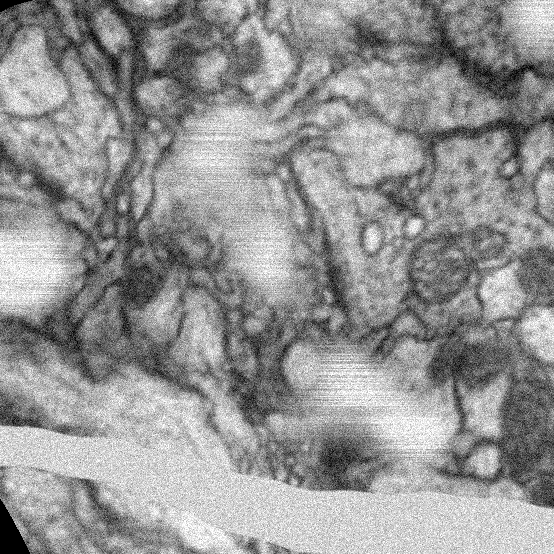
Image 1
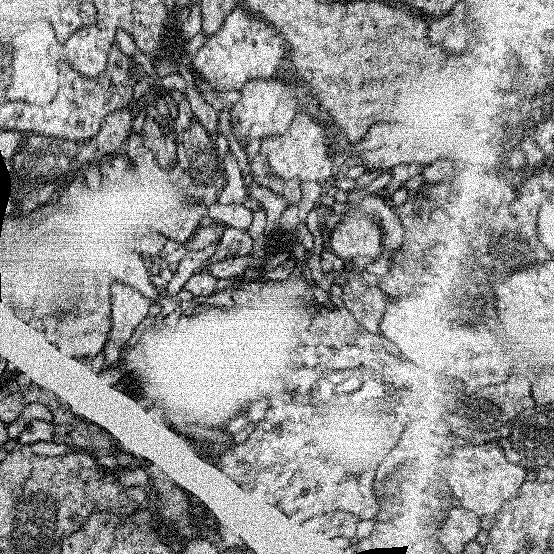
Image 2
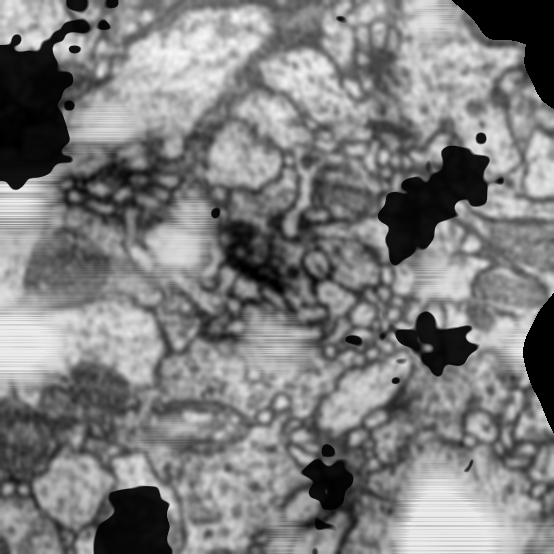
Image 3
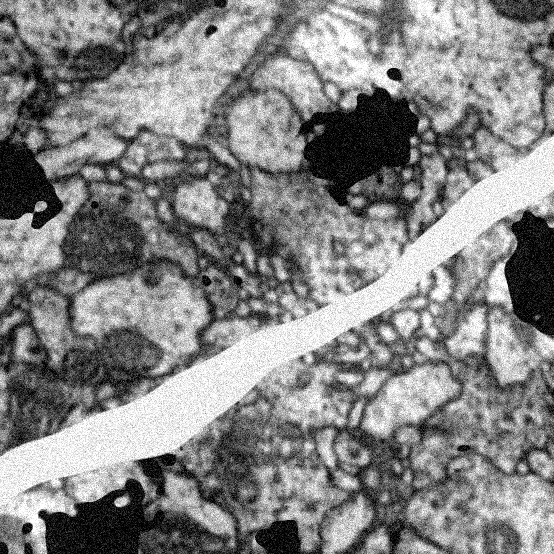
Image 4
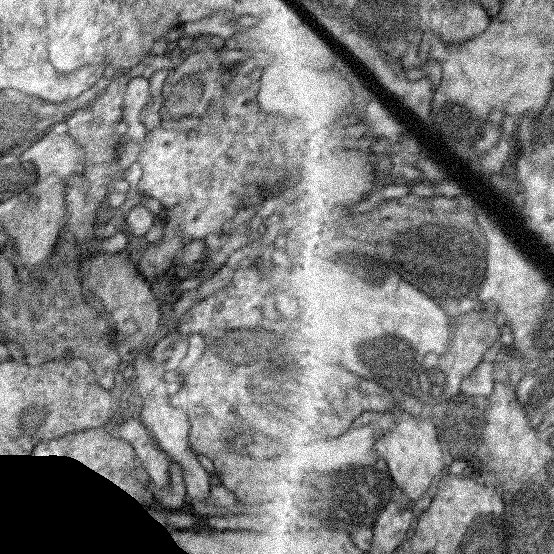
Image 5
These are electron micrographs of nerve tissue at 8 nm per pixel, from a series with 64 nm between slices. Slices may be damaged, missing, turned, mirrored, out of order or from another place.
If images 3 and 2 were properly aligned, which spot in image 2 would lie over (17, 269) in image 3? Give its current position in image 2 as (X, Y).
(507, 300)

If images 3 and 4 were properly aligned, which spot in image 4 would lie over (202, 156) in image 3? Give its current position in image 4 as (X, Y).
(231, 135)

